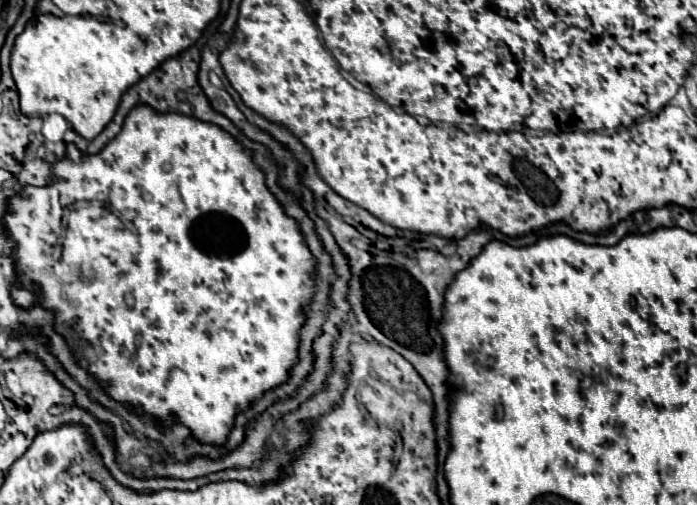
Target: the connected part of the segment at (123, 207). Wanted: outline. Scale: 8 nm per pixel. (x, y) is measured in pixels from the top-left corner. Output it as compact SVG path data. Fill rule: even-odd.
M139 105L125 119L123 131L99 155L81 155L75 145L69 145L67 159L69 161L57 161L53 165L53 175L59 181L47 187L25 187L21 195L9 201L9 213L5 217L5 225L7 225L7 233L17 241L17 249L13 257L19 265L21 279L35 281L41 285L41 295L35 295L21 287L13 287L13 301L23 309L31 307L35 301L41 301L43 307L53 309L57 313L57 319L63 313L63 307L71 307L71 319L79 319L77 331L79 331L79 337L85 339L83 345L79 345L79 351L75 351L75 355L79 363L85 369L89 369L105 385L107 393L113 399L129 403L137 413L155 415L163 419L165 423L171 423L175 417L181 423L185 423L193 431L193 435L203 443L217 443L217 445L225 443L227 433L233 427L233 417L237 415L237 411L247 409L249 401L259 399L263 391L285 383L289 377L289 369L297 363L299 327L303 323L301 307L305 307L311 301L311 295L315 289L315 279L313 279L315 259L309 253L295 219L287 217L281 205L277 203L277 199L269 193L269 189L265 187L265 177L261 169L251 161L251 153L245 151L223 129L215 125L207 125L203 121L195 121L195 117L185 117L177 113L157 113L147 105ZM83 201L101 201L108 204L111 209L87 205L87 203L75 205ZM111 210L121 214L122 223ZM127 293L131 295L129 301L125 301Z

